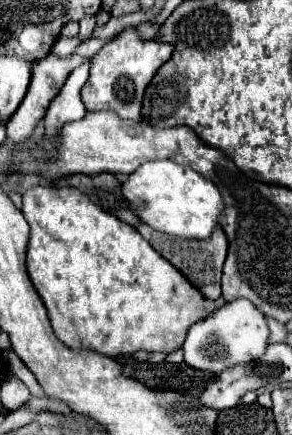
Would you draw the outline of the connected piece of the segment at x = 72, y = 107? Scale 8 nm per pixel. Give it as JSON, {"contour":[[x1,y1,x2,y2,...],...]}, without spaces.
{"contour":[[86,59,84,65,80,65,78,69,74,69,68,75,64,87,54,97,54,101,50,103,48,113,44,117,48,135,52,135,66,121,76,121,76,119,82,119,86,115,86,107,80,101,80,89,84,87,88,73,90,73,90,59]]}

